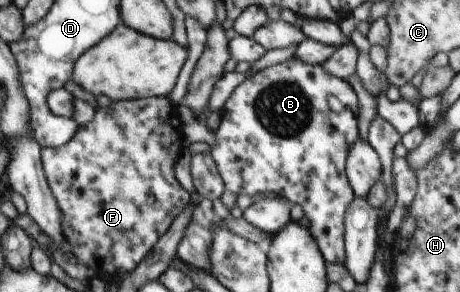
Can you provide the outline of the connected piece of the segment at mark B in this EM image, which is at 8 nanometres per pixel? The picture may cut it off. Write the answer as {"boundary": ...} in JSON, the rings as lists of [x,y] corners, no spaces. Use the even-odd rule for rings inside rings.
{"boundary":[[[292,57],[289,60],[277,63],[262,70],[255,72],[248,78],[245,78],[234,90],[232,90],[230,96],[220,108],[219,126],[215,130],[216,144],[210,149],[209,153],[211,159],[215,162],[217,171],[223,180],[223,187],[234,194],[248,194],[250,196],[254,194],[260,194],[263,192],[272,192],[272,194],[278,197],[283,197],[290,205],[298,204],[303,210],[303,215],[310,220],[310,224],[306,227],[313,236],[315,244],[318,244],[319,251],[325,256],[327,261],[336,264],[344,264],[345,260],[345,247],[344,247],[344,218],[346,216],[346,210],[349,208],[349,204],[354,199],[353,189],[350,188],[349,182],[346,182],[345,175],[345,160],[351,150],[351,147],[356,140],[356,114],[357,109],[357,96],[354,90],[350,86],[348,80],[336,78],[328,74],[321,64],[308,64],[296,57]],[[334,98],[342,104],[342,112],[332,112],[330,106],[328,106],[328,100]]]}

